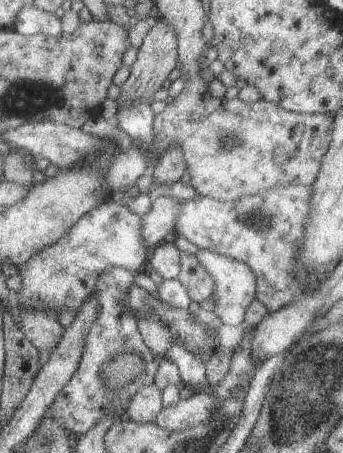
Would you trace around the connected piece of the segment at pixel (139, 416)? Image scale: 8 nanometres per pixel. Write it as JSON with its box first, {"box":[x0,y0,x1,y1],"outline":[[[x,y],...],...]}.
{"box":[126,384,163,423],"outline":[[[152,384],[139,390],[128,401],[126,412],[134,422],[152,423],[163,408],[162,392],[157,389],[157,385]]]}

